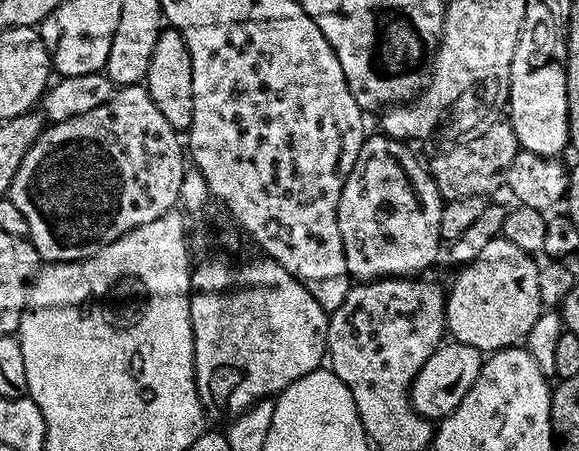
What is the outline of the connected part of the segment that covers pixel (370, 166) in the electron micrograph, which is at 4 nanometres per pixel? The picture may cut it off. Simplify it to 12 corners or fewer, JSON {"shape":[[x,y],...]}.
{"shape":[[365,137],[338,200],[356,280],[420,276],[445,201],[407,141]]}

